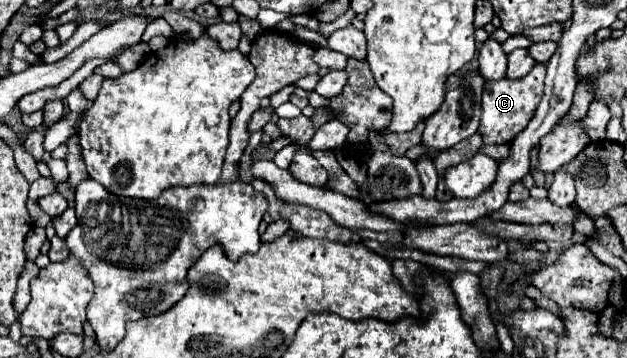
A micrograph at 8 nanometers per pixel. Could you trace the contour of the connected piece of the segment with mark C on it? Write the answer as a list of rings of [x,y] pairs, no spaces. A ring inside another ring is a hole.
[[[535,64],[535,68],[521,80],[487,80],[481,98],[481,124],[479,134],[485,144],[511,144],[519,132],[529,124],[539,100],[543,96],[543,80],[545,80],[545,64]]]

